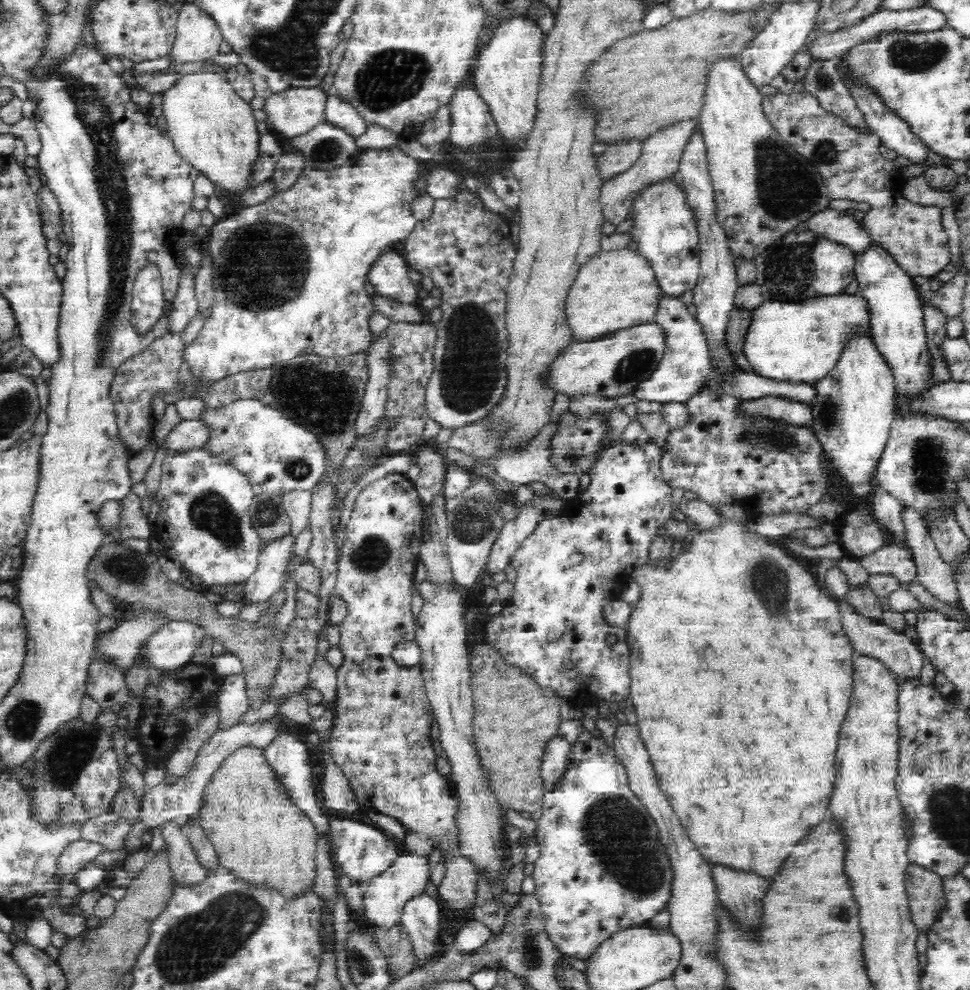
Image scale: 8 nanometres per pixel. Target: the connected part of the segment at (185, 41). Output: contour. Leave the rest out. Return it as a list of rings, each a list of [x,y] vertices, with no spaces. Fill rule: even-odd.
[[[185,2],[177,11],[173,61],[190,63],[211,60],[219,54],[223,36],[211,14],[196,2]]]

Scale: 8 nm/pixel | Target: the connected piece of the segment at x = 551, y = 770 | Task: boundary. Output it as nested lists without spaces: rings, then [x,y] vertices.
[[[556,736],[552,742],[548,742],[548,748],[544,752],[544,760],[540,766],[542,788],[545,792],[553,791],[564,776],[571,744]]]

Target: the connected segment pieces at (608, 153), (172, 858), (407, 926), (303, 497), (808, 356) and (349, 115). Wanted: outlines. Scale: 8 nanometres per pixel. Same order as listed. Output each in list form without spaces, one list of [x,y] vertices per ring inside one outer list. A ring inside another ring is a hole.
[[[622,141],[616,145],[608,145],[596,161],[596,175],[600,183],[606,184],[611,178],[626,172],[638,160],[642,143],[638,141]]]
[[[168,820],[154,826],[154,829],[158,830],[164,839],[164,853],[174,879],[180,883],[200,883],[205,878],[206,868],[194,852],[180,821]]]
[[[424,890],[411,897],[404,906],[400,924],[412,939],[413,950],[420,967],[434,956],[439,934],[438,917],[441,916],[440,902]]]
[[[311,490],[292,491],[288,494],[283,494],[283,507],[288,513],[291,520],[290,538],[293,543],[298,540],[298,536],[310,528],[310,513],[311,513]]]
[[[857,294],[813,298],[799,303],[766,301],[752,311],[741,352],[752,370],[764,378],[808,382],[815,386],[835,367],[854,324],[869,328],[864,299]]]
[[[337,94],[326,96],[323,118],[330,124],[343,128],[355,138],[358,138],[367,127],[356,109],[349,102],[344,102]]]

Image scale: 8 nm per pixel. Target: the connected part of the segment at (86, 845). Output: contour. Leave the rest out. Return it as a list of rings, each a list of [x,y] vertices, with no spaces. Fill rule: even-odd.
[[[82,838],[72,840],[68,846],[64,846],[58,860],[54,862],[57,883],[75,883],[80,871],[86,869],[101,851],[98,844],[86,842]]]

